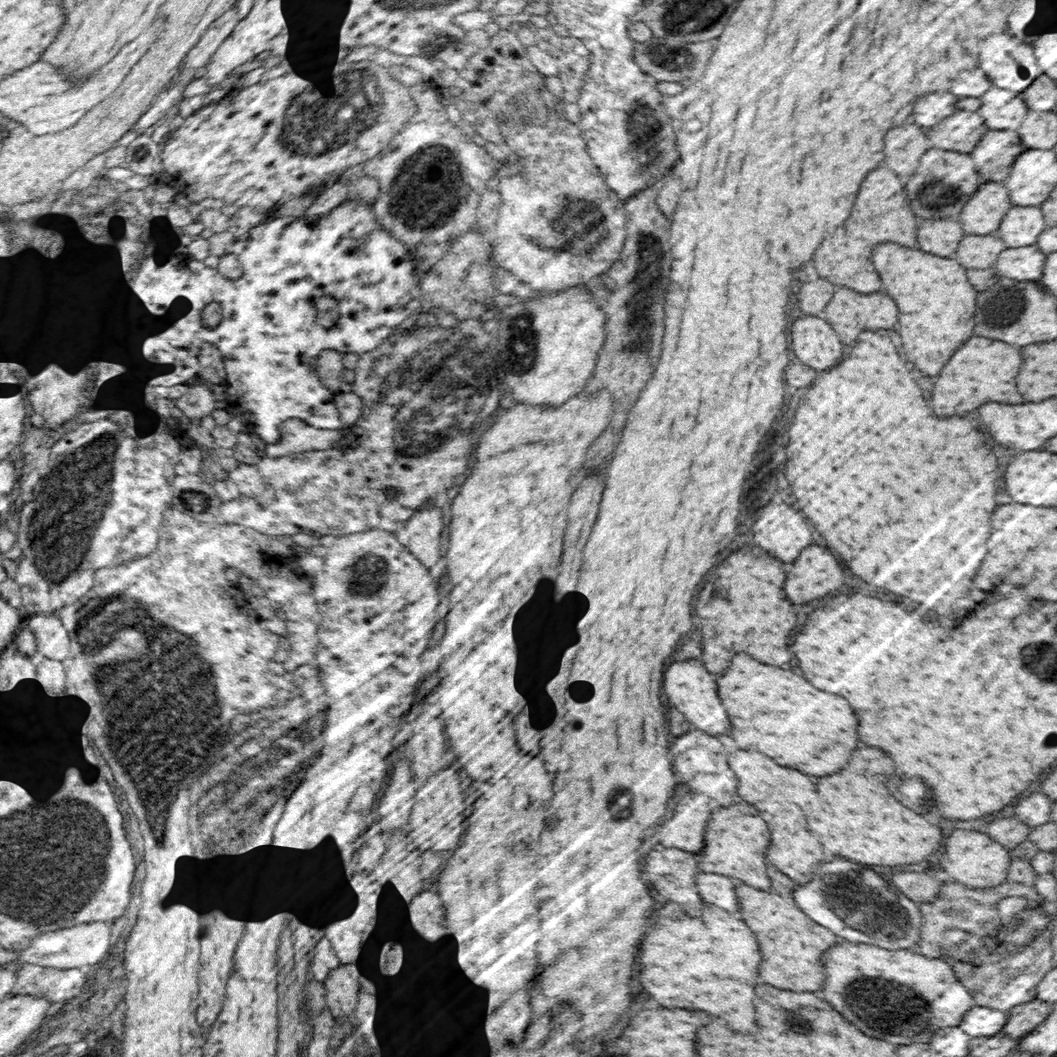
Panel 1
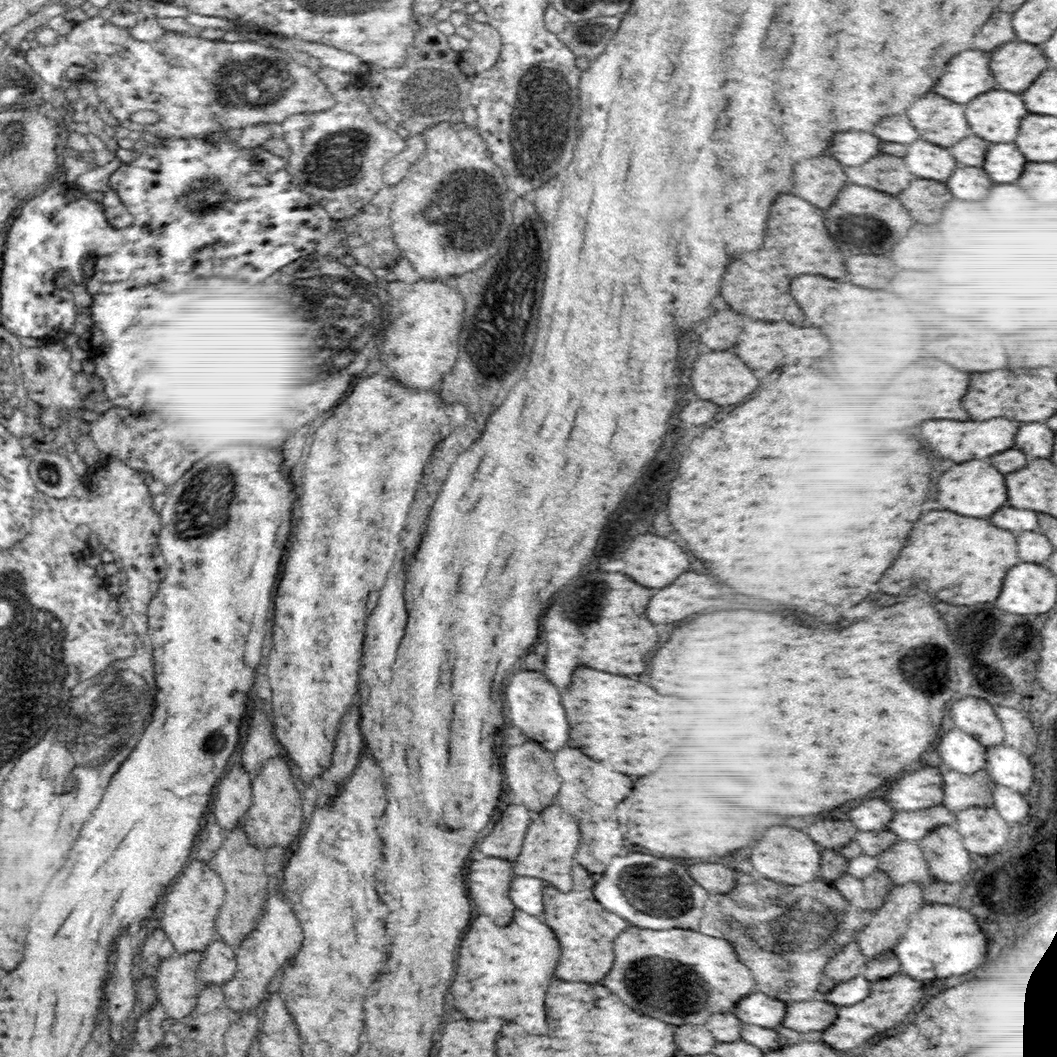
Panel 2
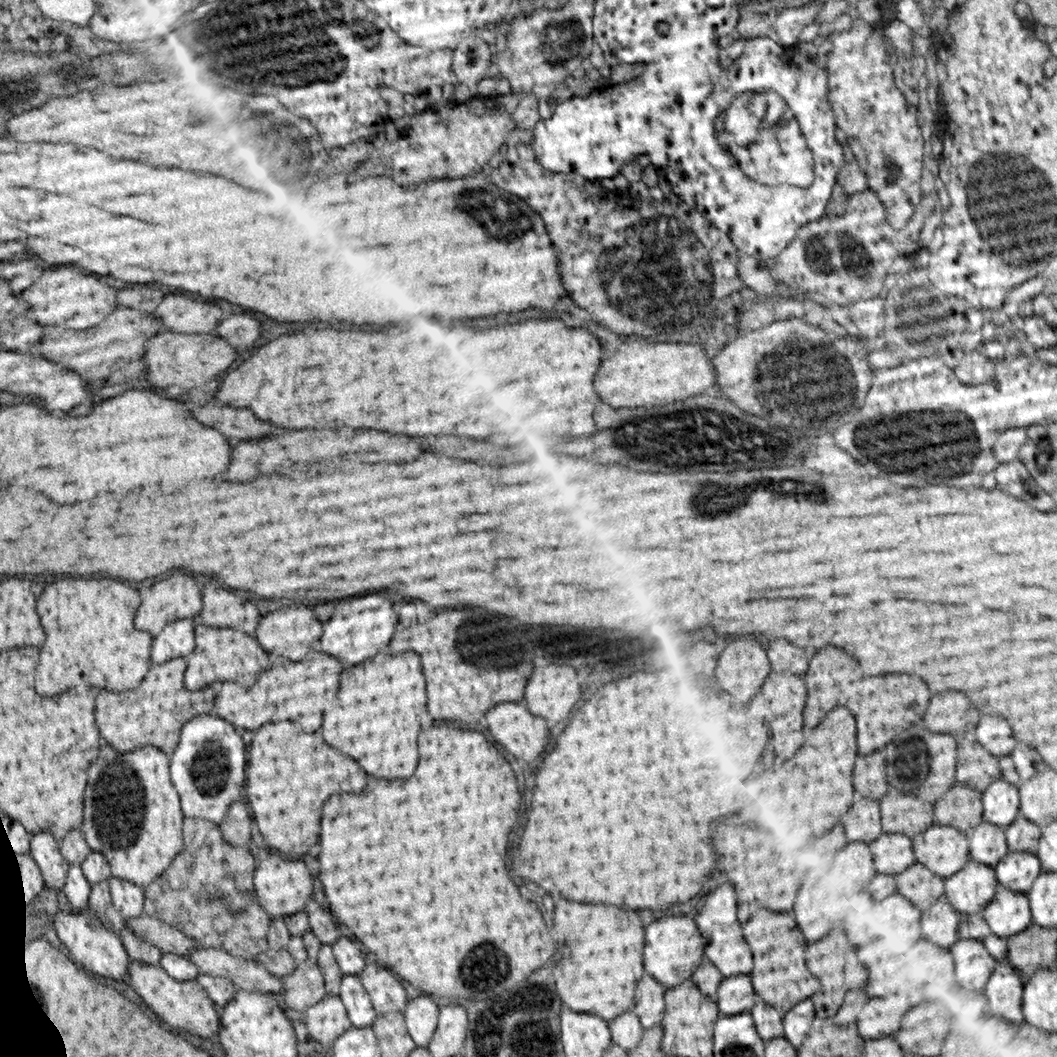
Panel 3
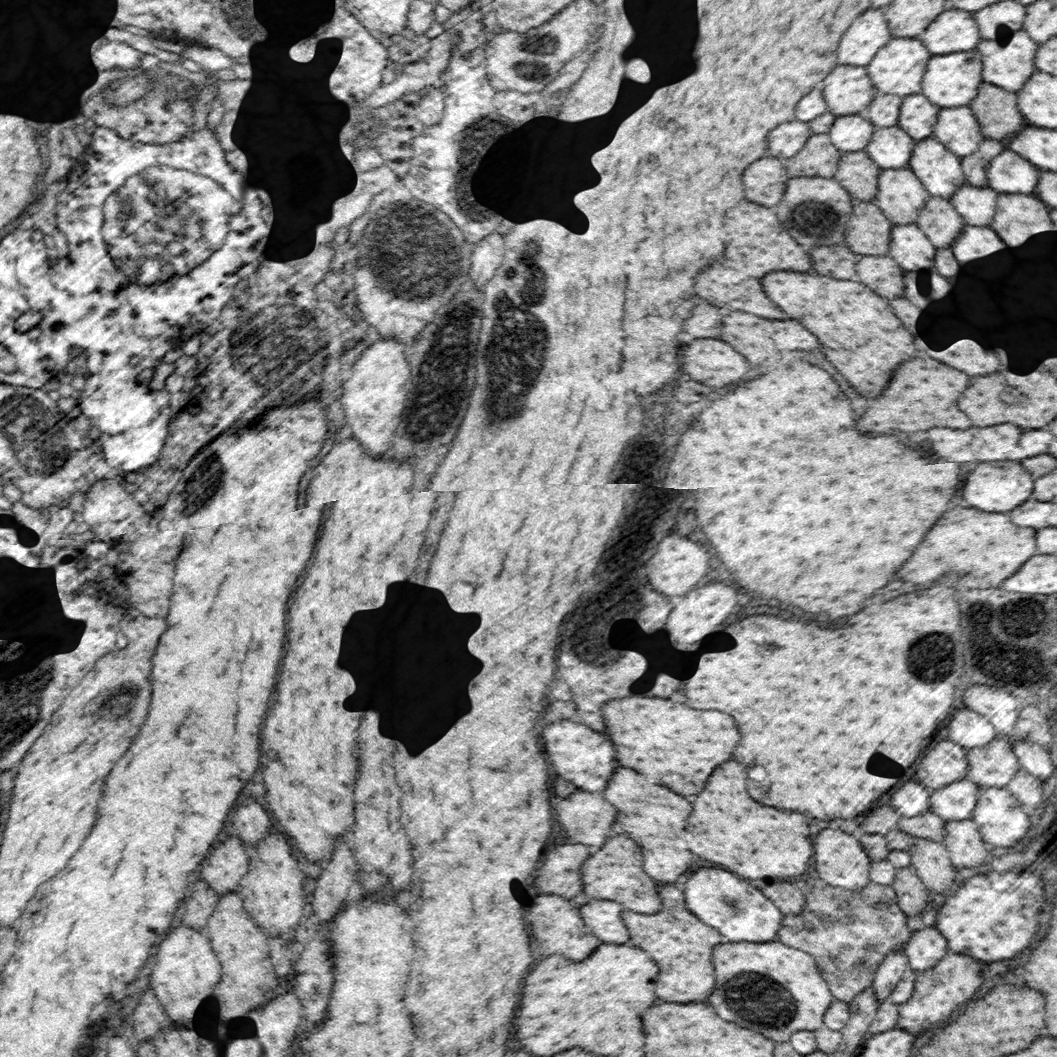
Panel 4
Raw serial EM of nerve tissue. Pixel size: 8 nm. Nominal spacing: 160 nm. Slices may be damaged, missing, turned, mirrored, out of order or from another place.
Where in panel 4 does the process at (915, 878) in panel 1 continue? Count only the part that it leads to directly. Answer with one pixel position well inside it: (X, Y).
(789, 899)

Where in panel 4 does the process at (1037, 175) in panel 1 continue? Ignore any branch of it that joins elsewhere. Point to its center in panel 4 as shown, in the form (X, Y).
(901, 192)

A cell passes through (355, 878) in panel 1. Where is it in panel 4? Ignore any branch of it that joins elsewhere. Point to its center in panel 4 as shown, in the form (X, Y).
(187, 966)

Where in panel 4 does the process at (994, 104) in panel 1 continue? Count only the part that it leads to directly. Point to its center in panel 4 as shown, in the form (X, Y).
(850, 134)

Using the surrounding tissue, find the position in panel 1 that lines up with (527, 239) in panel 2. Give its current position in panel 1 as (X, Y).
(648, 251)

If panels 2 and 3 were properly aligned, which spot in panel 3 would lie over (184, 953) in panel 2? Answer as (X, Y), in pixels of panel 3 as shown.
(41, 295)

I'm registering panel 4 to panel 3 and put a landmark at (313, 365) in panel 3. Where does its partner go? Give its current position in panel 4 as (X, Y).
(296, 733)

